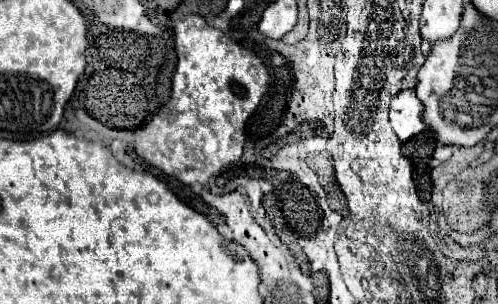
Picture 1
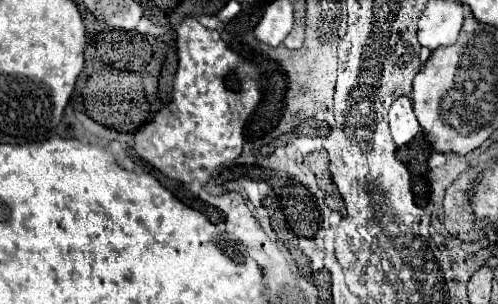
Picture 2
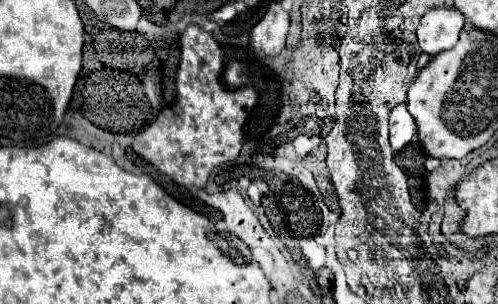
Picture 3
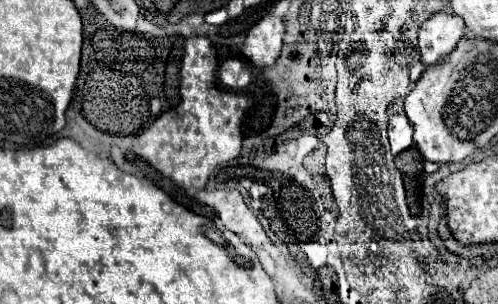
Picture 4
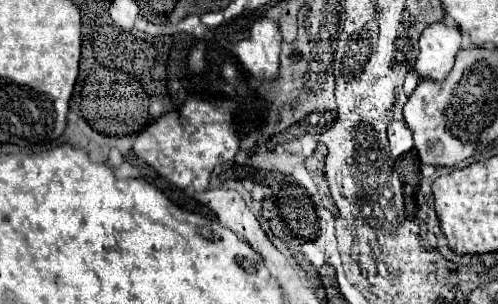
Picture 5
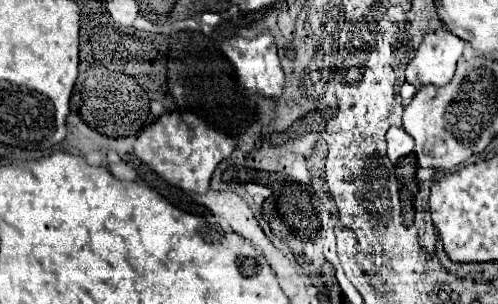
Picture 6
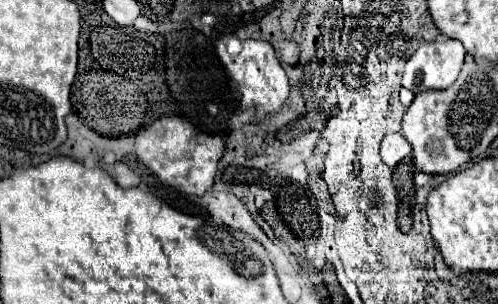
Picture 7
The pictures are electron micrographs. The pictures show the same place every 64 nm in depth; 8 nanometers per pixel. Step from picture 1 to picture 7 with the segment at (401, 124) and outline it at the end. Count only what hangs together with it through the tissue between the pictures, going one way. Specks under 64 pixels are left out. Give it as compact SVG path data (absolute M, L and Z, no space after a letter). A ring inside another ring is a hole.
M392 132L392 134L384 136L382 146L380 146L380 156L390 168L396 166L410 152L412 152L412 146L408 144L408 140L404 140L404 136L400 132Z

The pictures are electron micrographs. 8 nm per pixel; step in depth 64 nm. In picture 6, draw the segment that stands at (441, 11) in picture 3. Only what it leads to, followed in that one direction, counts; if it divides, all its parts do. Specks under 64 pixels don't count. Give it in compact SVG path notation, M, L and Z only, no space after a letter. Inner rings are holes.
M440 28L436 32L428 32L422 44L418 46L416 56L406 68L406 82L414 84L416 88L424 84L444 86L452 80L456 62L462 56L464 40L456 34Z

